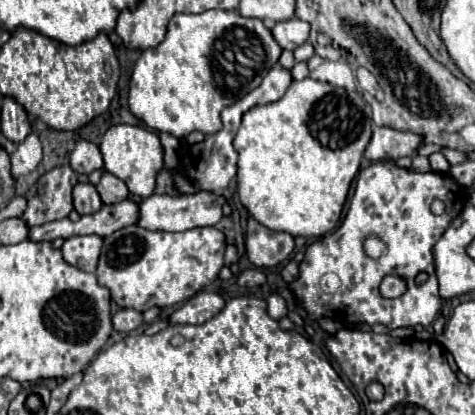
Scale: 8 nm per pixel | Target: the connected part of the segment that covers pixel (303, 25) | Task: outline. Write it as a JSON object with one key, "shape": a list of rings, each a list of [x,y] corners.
{"shape":[[[288,19],[288,21],[280,21],[272,27],[272,35],[278,41],[278,45],[282,49],[296,49],[298,45],[308,41],[310,35],[310,23],[302,21],[302,19]]]}

